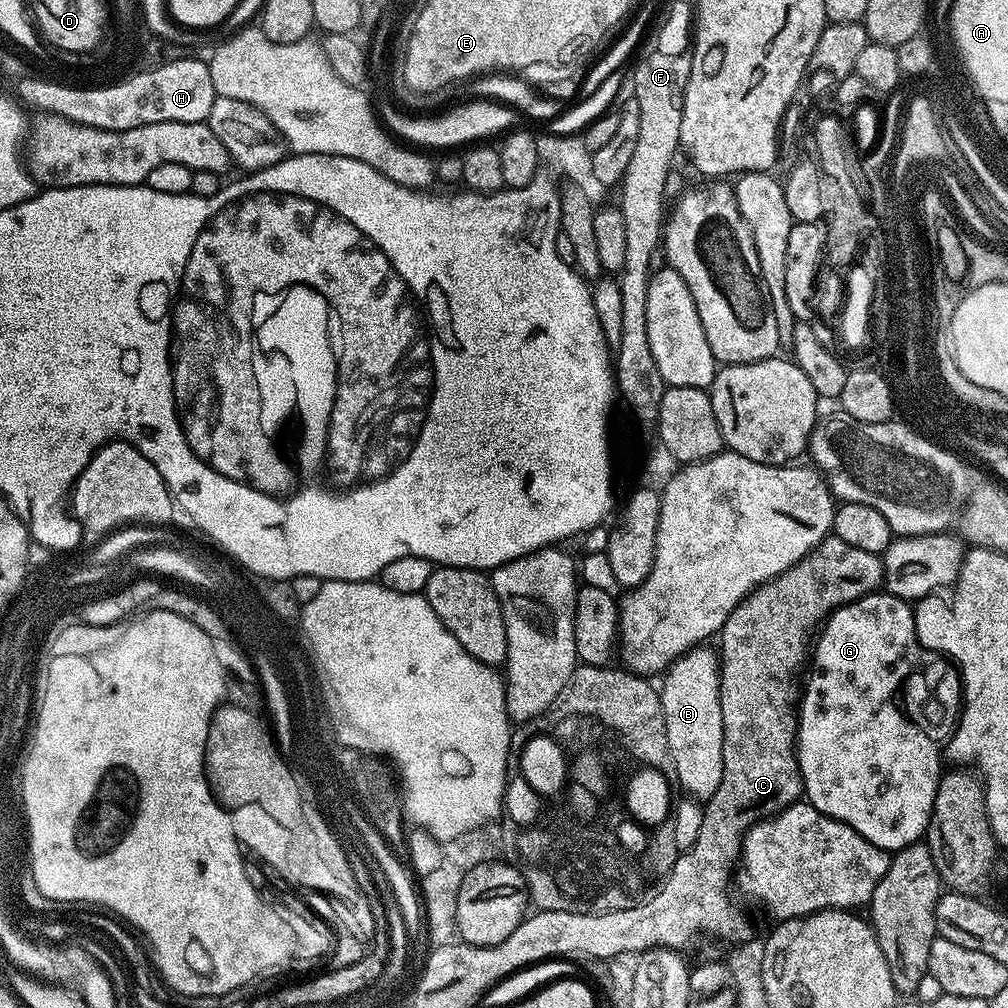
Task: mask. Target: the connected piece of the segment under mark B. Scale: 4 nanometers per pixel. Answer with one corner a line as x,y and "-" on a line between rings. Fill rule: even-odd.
697,646
679,656
663,673
664,686
659,689
675,781
678,780
687,795
702,802
712,797
721,785
724,749
720,657
715,647
708,647
712,646

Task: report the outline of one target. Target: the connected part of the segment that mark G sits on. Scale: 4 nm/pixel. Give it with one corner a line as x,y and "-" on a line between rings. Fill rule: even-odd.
877,590
869,596
858,598
854,602
837,608
819,629
814,640
814,651
810,656
812,673
808,676
808,685
802,688
798,701
798,727
796,729
796,757
800,763
800,773
804,779
804,796
822,814
849,824
862,838
874,842
874,846
883,848
889,854
917,843
927,833
932,817
932,807
936,791
940,785
942,767
940,756
945,755
948,740
956,730
962,711
962,681
955,664
949,662
941,653
932,652
918,642
916,633
916,614
913,605
907,600
900,600
887,590

